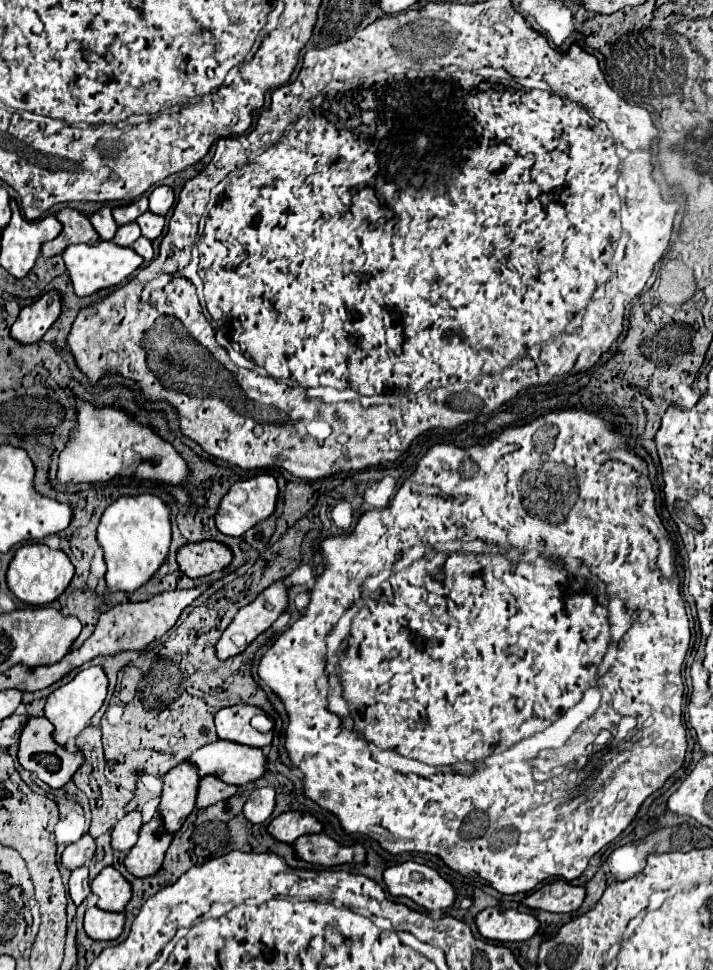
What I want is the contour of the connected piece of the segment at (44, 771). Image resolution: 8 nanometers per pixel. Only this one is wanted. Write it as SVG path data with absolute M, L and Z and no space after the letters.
M28 718L22 736L20 736L20 750L18 750L18 762L24 770L36 774L42 782L46 782L50 788L62 788L66 782L72 780L78 766L82 764L82 754L70 754L64 746L60 746L54 740L54 726L46 718Z

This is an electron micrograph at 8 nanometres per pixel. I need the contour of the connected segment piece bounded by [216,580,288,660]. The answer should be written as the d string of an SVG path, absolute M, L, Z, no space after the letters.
M282 580L274 582L270 588L260 592L254 602L244 606L228 628L222 632L216 644L216 658L228 660L254 642L262 632L266 632L276 618L286 610L288 604L288 590Z

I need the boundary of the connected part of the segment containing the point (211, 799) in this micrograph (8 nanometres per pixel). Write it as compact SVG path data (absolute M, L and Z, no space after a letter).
M206 776L198 784L198 794L196 794L196 808L208 808L220 800L228 800L230 796L236 794L236 786L224 784L216 776Z

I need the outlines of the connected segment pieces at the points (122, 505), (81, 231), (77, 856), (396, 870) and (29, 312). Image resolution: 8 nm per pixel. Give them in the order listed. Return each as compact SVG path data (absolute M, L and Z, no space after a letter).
M154 494L120 496L112 502L98 524L98 542L108 566L106 584L110 590L134 592L146 584L164 562L170 548L170 506Z
M64 208L56 214L58 222L64 226L62 232L58 234L58 238L54 238L52 242L46 242L42 246L42 256L44 258L52 258L62 254L70 244L96 244L98 242L98 234L92 228L90 220L86 216L82 216L80 212L72 210L72 208Z
M84 834L78 842L74 844L68 844L62 852L62 864L70 870L74 868L80 868L84 864L90 862L90 858L94 856L94 850L96 850L96 844L94 844L94 838L90 834Z
M404 862L384 870L384 886L392 898L406 896L426 910L446 910L452 906L454 888L432 868L418 862Z
M46 292L34 304L20 310L18 320L10 328L10 336L20 344L40 342L58 316L60 316L60 294Z

